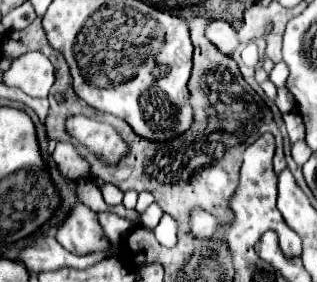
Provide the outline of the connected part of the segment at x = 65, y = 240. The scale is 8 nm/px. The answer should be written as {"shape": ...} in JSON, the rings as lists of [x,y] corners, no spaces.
{"shape":[[[86,205],[72,207],[68,219],[58,227],[56,239],[64,249],[74,255],[86,255],[96,251],[120,255],[120,245],[114,245],[108,241],[108,237],[104,237],[104,231],[96,221],[96,213]]]}

